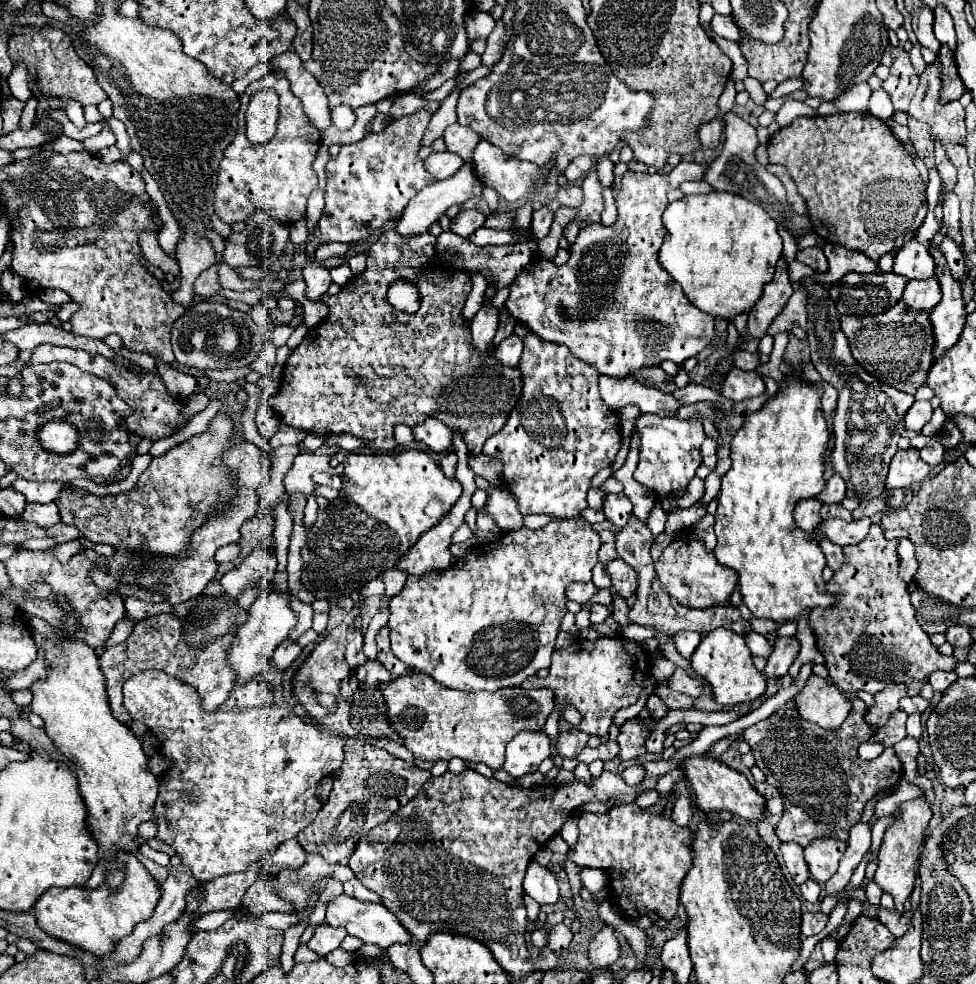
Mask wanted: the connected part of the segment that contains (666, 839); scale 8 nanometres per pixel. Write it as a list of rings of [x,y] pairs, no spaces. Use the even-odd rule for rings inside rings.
[[[661,795],[659,801],[647,809],[641,809],[635,803],[623,803],[603,815],[583,813],[579,817],[579,841],[575,851],[567,853],[577,865],[605,869],[609,875],[607,889],[611,903],[615,903],[627,921],[641,929],[653,925],[649,913],[667,921],[677,915],[679,883],[693,857],[691,829],[679,827],[673,819],[663,817],[667,801],[669,795]]]

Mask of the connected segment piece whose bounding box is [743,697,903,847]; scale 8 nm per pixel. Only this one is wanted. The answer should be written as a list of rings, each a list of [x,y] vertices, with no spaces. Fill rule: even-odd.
[[[853,697],[851,713],[843,725],[827,731],[803,721],[797,715],[795,703],[789,701],[771,717],[743,731],[743,739],[749,743],[757,767],[765,773],[767,783],[777,787],[783,797],[783,817],[775,827],[781,841],[795,841],[805,847],[819,837],[839,835],[839,819],[849,819],[849,825],[857,825],[865,803],[879,791],[889,791],[901,781],[903,767],[895,751],[883,751],[873,761],[859,759],[857,747],[869,741],[869,734],[874,732],[863,719],[865,713],[867,705]]]

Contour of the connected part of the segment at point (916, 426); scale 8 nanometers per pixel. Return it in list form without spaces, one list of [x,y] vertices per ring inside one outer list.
[[[915,401],[915,405],[911,405],[911,409],[907,411],[907,415],[903,419],[905,421],[905,427],[919,433],[923,429],[923,425],[929,423],[931,413],[933,413],[931,401]]]

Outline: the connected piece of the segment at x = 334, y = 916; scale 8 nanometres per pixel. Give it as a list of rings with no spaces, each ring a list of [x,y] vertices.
[[[339,895],[327,907],[327,921],[331,927],[341,927],[351,937],[357,937],[363,943],[371,943],[383,949],[391,947],[393,943],[411,943],[411,935],[407,933],[407,929],[403,929],[399,919],[389,909],[385,909],[381,903],[361,903],[355,897]]]

